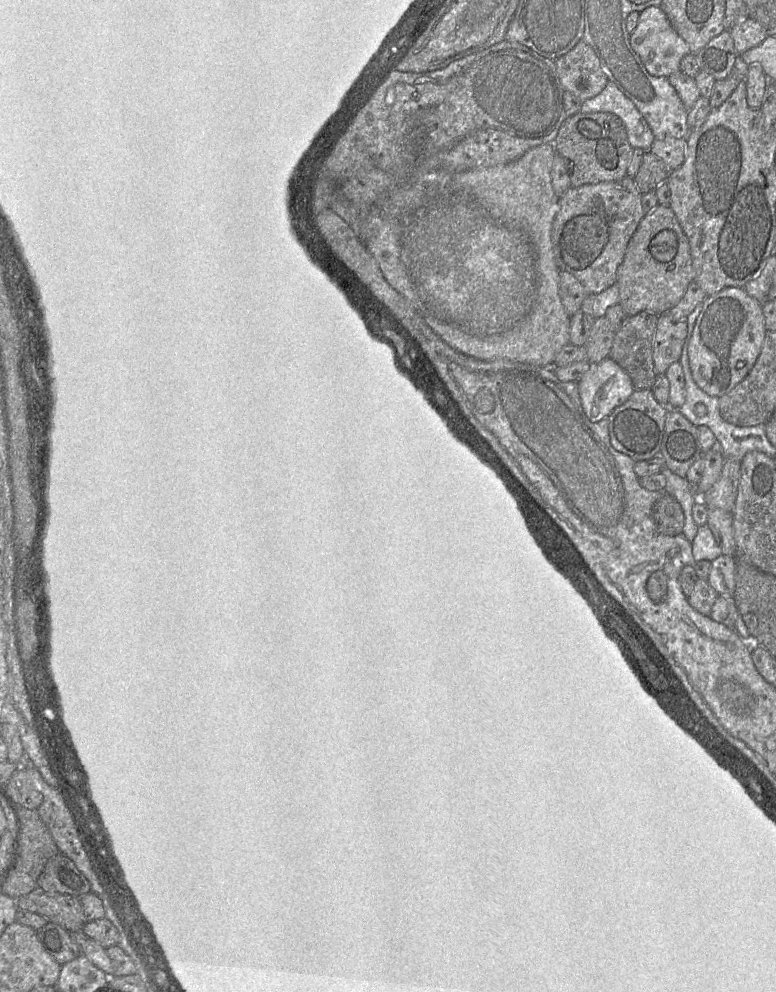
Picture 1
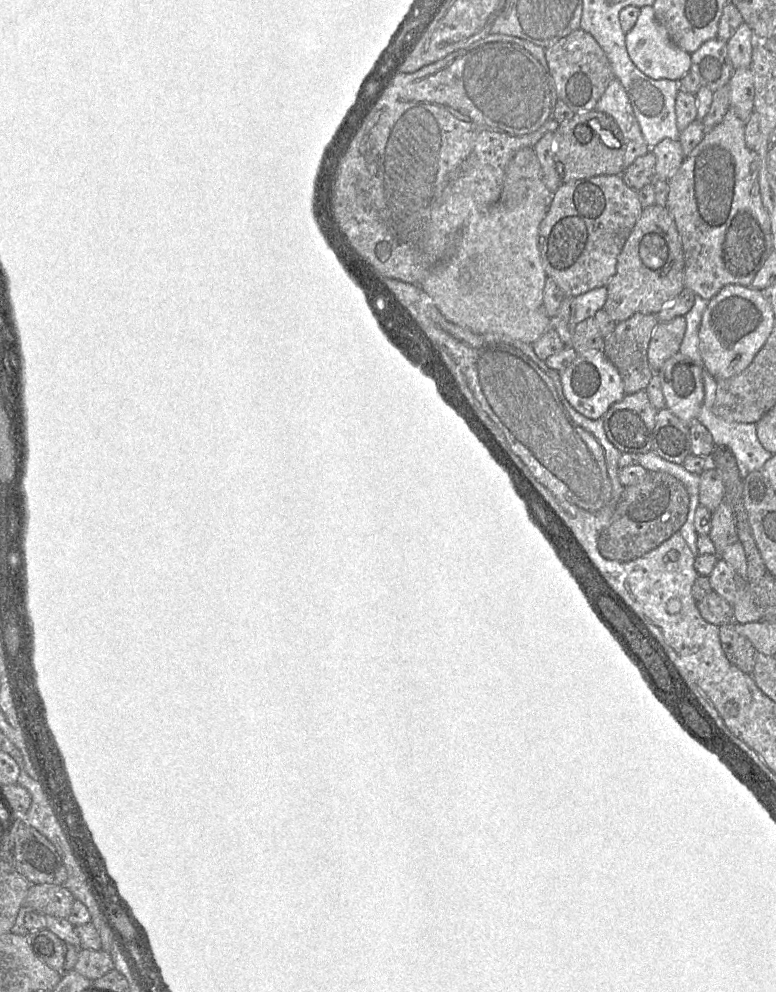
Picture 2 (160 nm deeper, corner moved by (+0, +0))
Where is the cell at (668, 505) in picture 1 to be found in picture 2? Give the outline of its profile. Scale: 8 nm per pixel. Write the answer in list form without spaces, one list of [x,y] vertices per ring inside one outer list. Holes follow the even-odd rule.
[[[648,471],[637,484],[624,487],[612,522],[599,536],[599,551],[608,559],[636,559],[680,531],[686,521],[688,509],[689,494],[679,479],[664,471]]]

